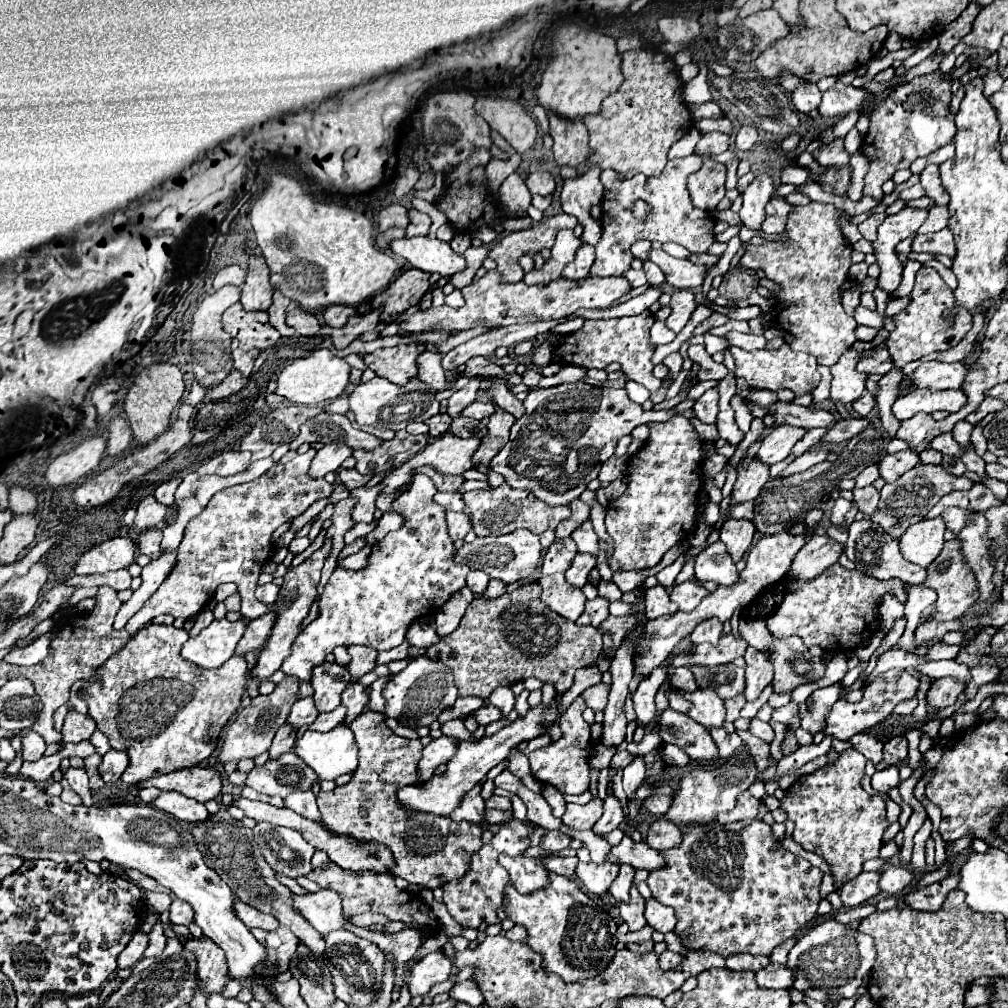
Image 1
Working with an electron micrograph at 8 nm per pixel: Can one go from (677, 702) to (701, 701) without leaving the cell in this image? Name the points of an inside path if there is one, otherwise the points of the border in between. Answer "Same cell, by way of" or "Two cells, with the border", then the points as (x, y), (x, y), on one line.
Two cells, with the border (683, 691), (683, 697), (685, 697), (685, 699), (688, 700), (688, 702), (691, 702), (691, 708), (689, 709), (689, 712), (687, 714)

